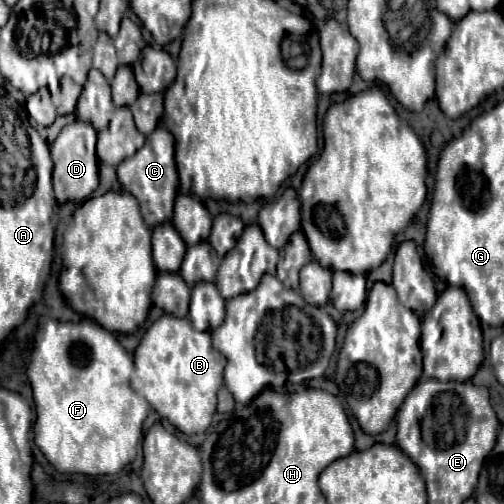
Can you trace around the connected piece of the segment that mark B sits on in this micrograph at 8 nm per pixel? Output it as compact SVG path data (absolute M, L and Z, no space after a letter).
M161 315L135 349L131 387L179 431L187 435L203 433L211 425L217 407L217 391L223 385L225 363L227 361L211 347L211 335L207 331L195 331L189 319Z

